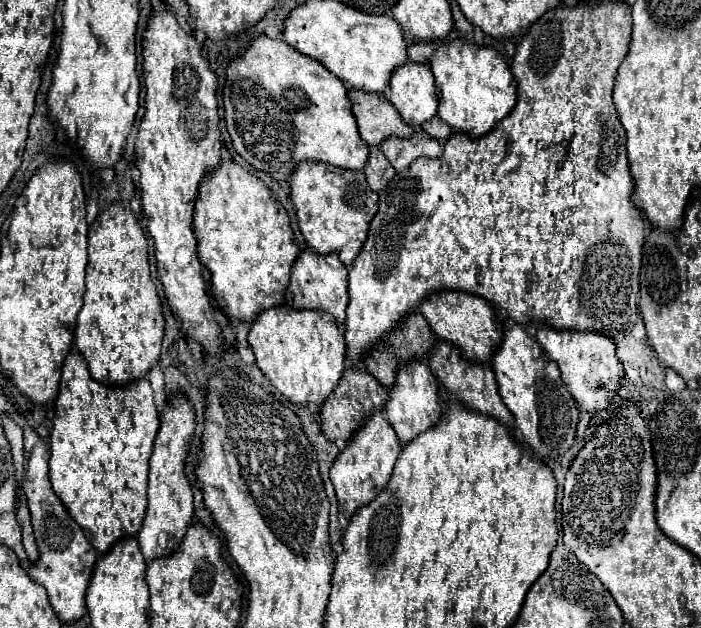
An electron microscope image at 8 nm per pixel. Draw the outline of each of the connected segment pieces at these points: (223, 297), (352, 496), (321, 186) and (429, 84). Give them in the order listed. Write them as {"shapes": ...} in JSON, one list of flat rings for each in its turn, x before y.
{"shapes":[[[223,160,199,186,193,230,199,260,211,272,211,296,217,306,251,324,261,310,285,304,289,272,301,248,293,240,287,210,271,198,271,190,233,160]],[[375,412,371,418,367,418,365,426,359,428,359,432,355,432,355,436,347,444,347,450,341,452,339,458,335,460,335,464,331,466,331,482,337,492,339,512,347,520,351,520,351,516,359,508,363,508,365,504,375,500,375,496,387,486,399,452,401,452,399,440,397,440,393,428,389,426,389,420,385,420,385,416,381,412]],[[301,162,289,178,289,184,301,234,307,244,323,256,337,252,341,262,351,266,367,240,367,230,377,214,379,200,377,192,365,184,363,170,343,170,337,166,331,168,323,162]],[[415,62,397,68,389,83,389,100,401,118,413,128,431,120,439,106,431,68]]]}

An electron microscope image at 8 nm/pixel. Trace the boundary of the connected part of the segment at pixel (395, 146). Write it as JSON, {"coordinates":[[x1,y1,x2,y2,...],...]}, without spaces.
{"coordinates":[[417,130,411,138,389,136,381,142,381,150,397,172,407,170,417,158,437,158,443,154,443,146,437,140,425,136,425,132]]}

